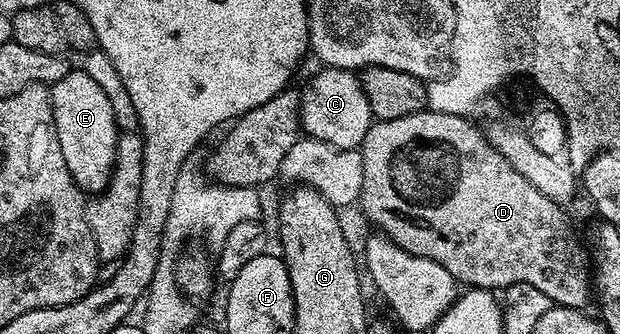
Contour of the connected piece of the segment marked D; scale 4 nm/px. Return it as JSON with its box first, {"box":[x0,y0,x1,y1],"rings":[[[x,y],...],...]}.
{"box":[358,109,594,310],"rings":[[[427,109],[414,112],[414,116],[398,116],[398,120],[373,121],[366,132],[366,140],[358,147],[362,156],[362,192],[358,206],[363,217],[369,218],[376,225],[373,227],[379,233],[385,234],[391,242],[398,244],[398,248],[414,256],[434,260],[434,264],[442,264],[442,268],[446,268],[446,272],[450,272],[450,276],[454,276],[457,283],[465,287],[500,292],[510,284],[530,284],[538,288],[538,292],[546,292],[546,296],[550,296],[552,303],[557,306],[584,310],[587,307],[588,294],[590,298],[594,290],[590,281],[590,254],[585,243],[584,246],[580,243],[571,220],[564,215],[565,207],[559,202],[550,200],[550,196],[538,192],[538,188],[534,188],[534,184],[530,184],[530,180],[526,180],[526,176],[522,176],[522,172],[518,172],[518,168],[514,168],[514,164],[510,164],[510,160],[506,160],[506,156],[502,156],[502,152],[498,152],[498,148],[490,144],[487,133],[481,127],[479,130],[471,122],[472,120],[471,117],[462,114],[443,114]]]}

